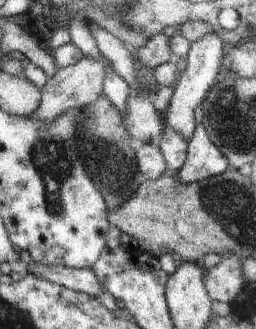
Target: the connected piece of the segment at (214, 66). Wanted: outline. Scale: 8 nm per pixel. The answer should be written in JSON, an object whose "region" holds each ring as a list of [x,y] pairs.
{"region":[[[210,32],[200,40],[194,41],[186,54],[188,64],[175,84],[168,110],[162,116],[166,127],[178,132],[184,140],[189,141],[195,131],[194,110],[201,106],[208,91],[217,81],[219,71],[224,67],[223,56],[226,54],[224,45],[222,34]]]}

